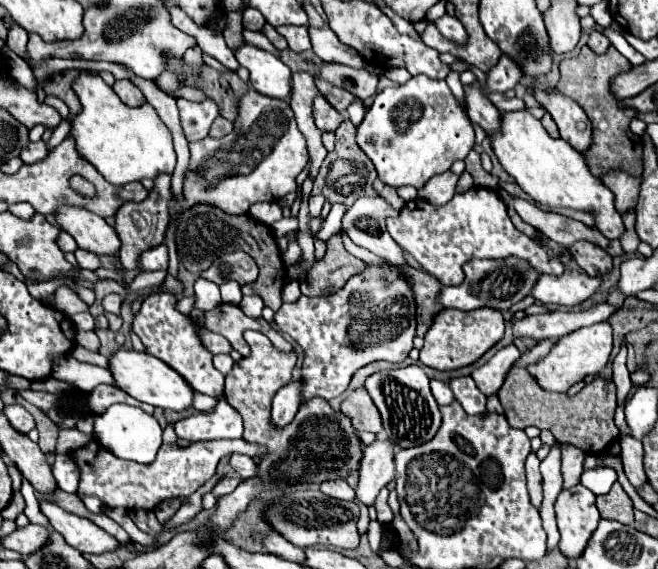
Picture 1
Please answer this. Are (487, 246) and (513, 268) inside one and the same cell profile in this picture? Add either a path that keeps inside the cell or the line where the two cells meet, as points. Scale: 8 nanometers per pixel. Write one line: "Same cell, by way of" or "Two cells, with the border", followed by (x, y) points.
Two cells, with the border (442, 286), (460, 285), (466, 277), (464, 266), (474, 258), (480, 260), (503, 260), (514, 257), (526, 261), (538, 274)

